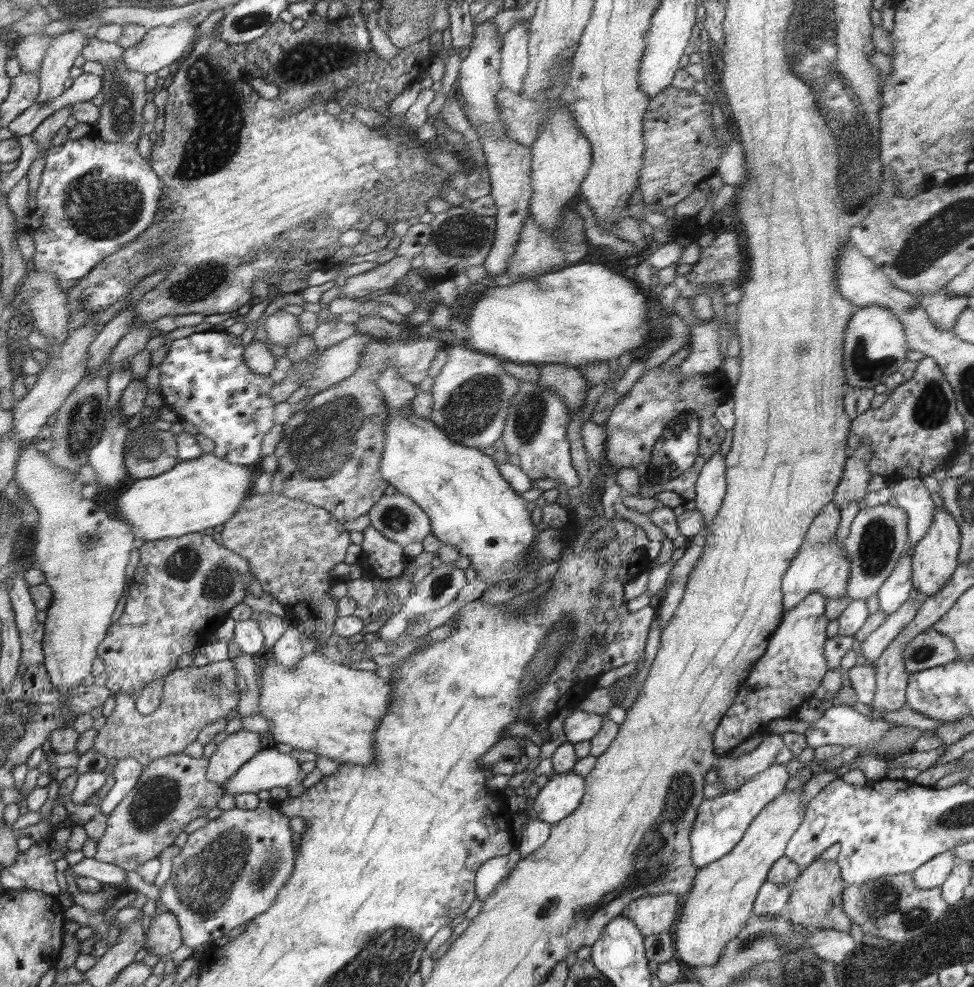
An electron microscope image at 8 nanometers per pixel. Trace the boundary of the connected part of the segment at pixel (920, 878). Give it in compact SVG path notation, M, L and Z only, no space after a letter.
M946 851L934 857L932 861L925 862L913 873L916 885L924 890L941 887L950 876L950 872L956 864L952 851Z

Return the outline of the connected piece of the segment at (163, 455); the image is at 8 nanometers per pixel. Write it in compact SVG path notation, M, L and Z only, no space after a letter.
M145 420L130 429L125 440L125 467L136 479L152 478L168 473L178 462L176 429L158 430Z

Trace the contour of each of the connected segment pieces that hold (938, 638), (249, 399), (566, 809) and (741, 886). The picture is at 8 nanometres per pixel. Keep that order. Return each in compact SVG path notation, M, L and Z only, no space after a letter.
M930 628L905 646L904 659L906 670L913 674L948 664L957 659L957 652L953 639Z
M208 330L195 332L186 338L167 342L169 352L160 363L160 383L164 396L164 408L174 411L181 421L194 424L198 432L215 442L212 454L224 458L238 466L257 465L263 458L262 441L275 425L274 400L270 400L270 388L276 382L269 375L254 371L242 358L245 352L240 337L224 331Z
M573 771L554 773L533 802L533 813L549 826L565 821L580 808L585 796L585 778Z
M803 787L782 793L758 813L736 848L720 861L698 870L689 896L681 898L680 918L671 929L675 958L681 963L691 967L716 966L725 946L748 924L760 886L768 880L773 865L785 856L790 838L805 820L808 802L802 801L802 798Z

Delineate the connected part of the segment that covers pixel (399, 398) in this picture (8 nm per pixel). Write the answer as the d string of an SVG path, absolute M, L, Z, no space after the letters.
M396 364L381 372L376 384L385 391L386 402L391 409L400 410L405 404L410 404L418 391L417 386L399 374Z

